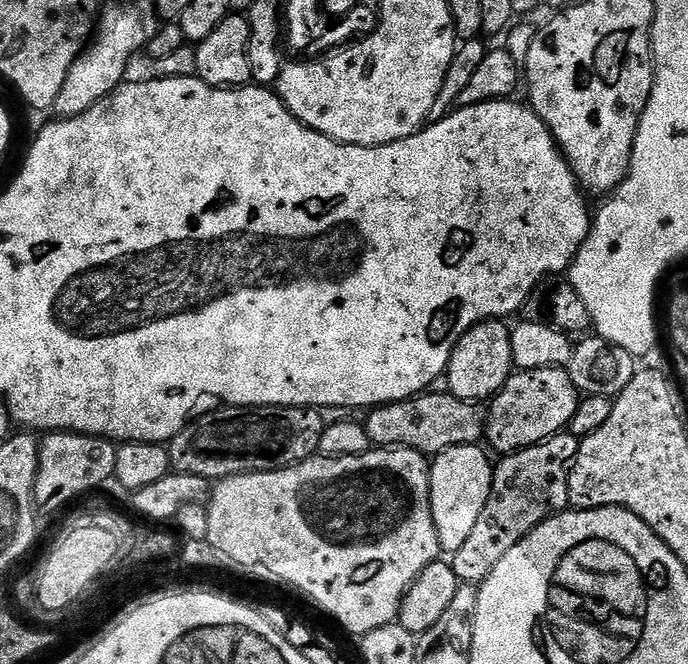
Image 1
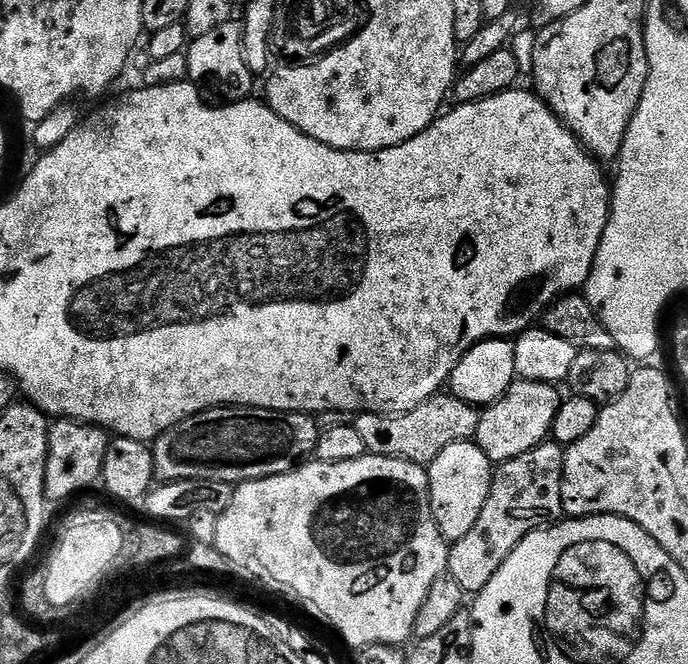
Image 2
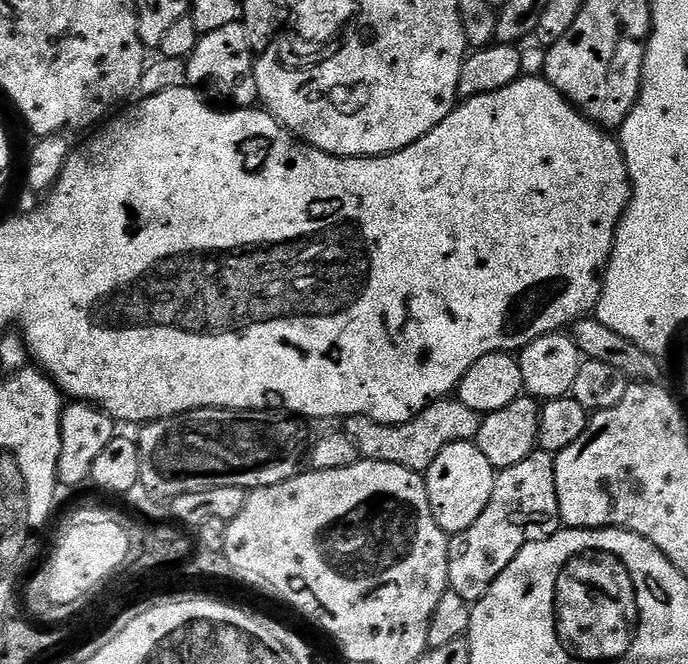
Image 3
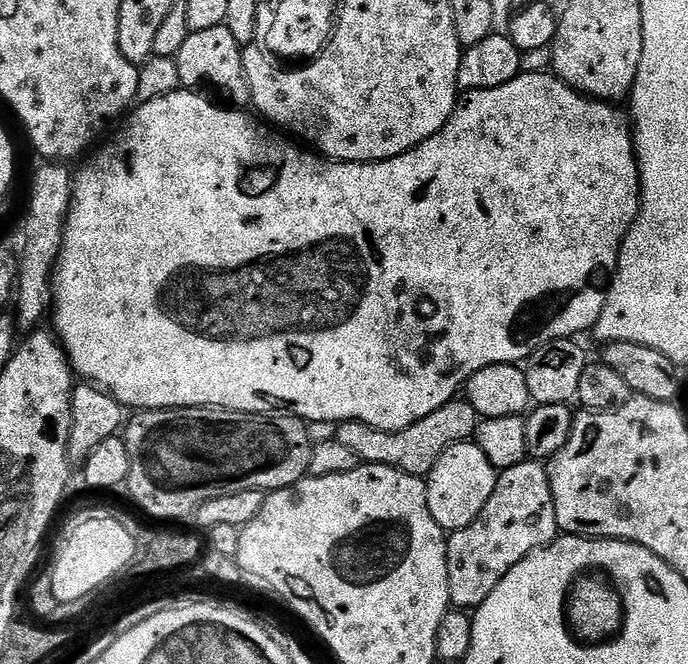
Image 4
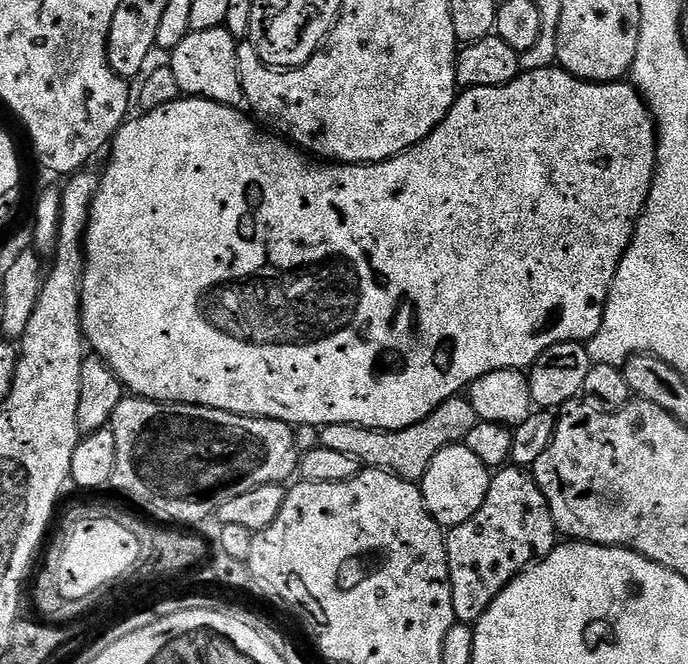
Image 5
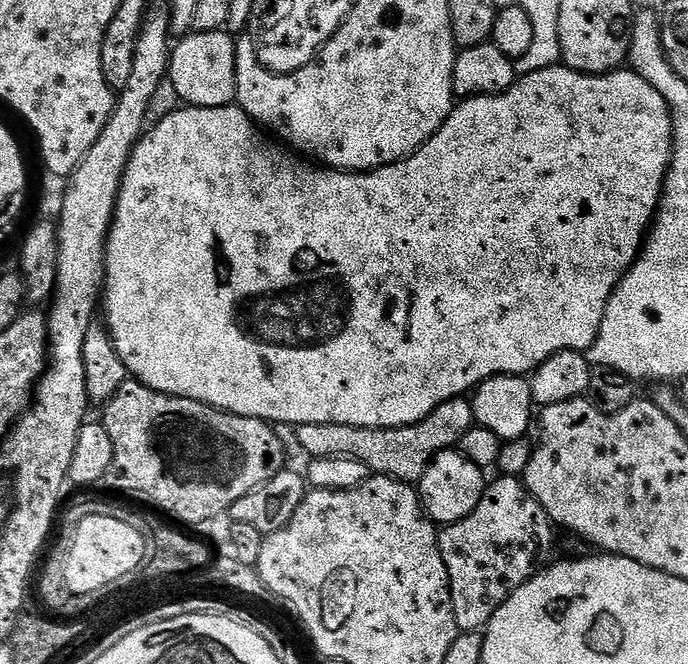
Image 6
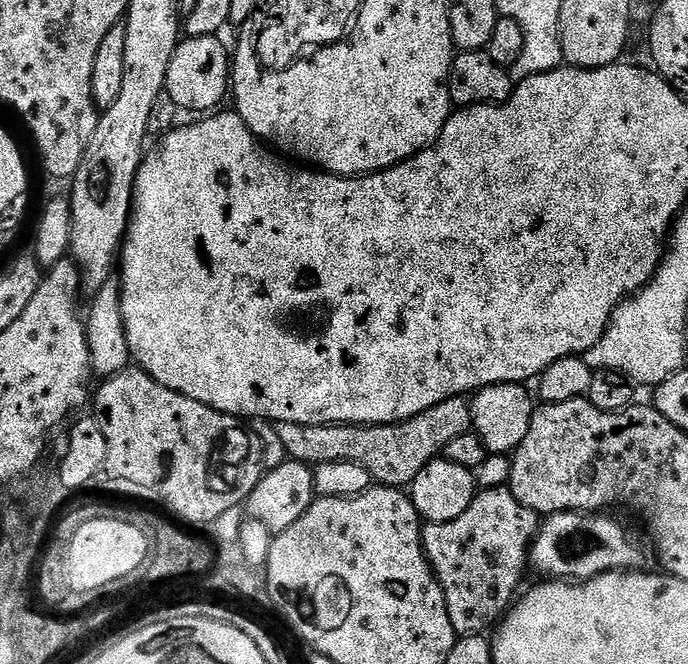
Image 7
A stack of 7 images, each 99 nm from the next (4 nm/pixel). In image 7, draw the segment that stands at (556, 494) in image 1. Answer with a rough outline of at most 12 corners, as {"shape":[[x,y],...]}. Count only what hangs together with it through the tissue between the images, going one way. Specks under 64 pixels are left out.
{"shape":[[511,487],[423,525],[457,637],[501,623],[541,517]]}

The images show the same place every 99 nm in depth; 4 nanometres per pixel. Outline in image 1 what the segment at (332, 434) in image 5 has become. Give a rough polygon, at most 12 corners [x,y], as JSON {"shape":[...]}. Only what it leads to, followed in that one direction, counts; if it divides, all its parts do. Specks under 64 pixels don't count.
{"shape":[[444,390],[371,409],[373,445],[432,458],[486,436],[481,405]]}

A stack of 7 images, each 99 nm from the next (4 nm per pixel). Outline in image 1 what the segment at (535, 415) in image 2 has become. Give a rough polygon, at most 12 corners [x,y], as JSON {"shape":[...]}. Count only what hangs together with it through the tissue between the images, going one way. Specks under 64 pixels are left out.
{"shape":[[564,368],[513,371],[487,405],[499,454],[560,435],[582,394]]}

